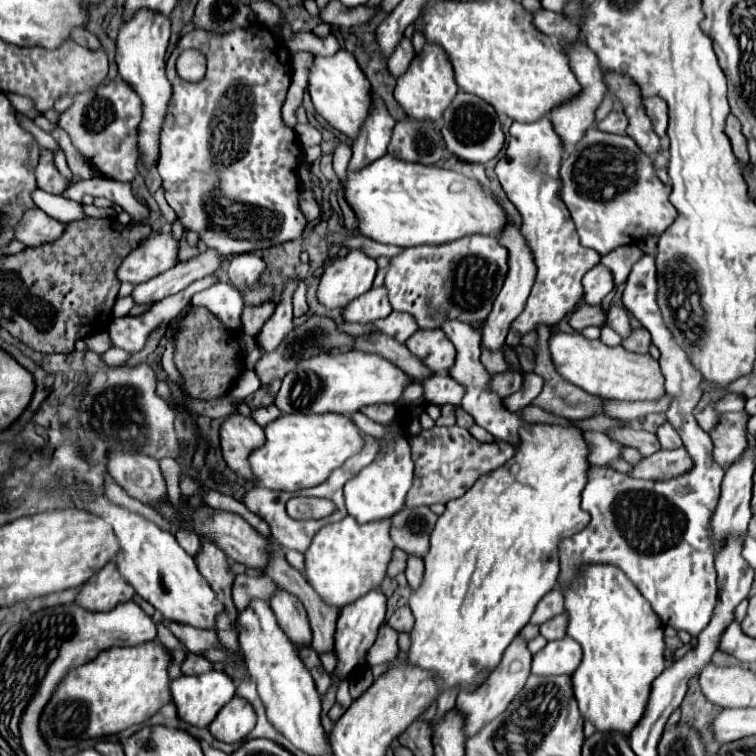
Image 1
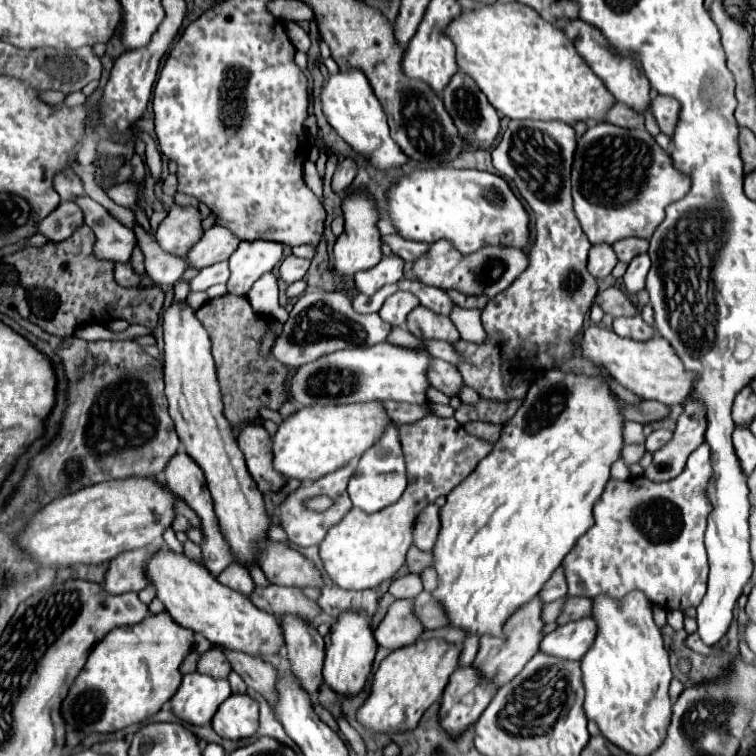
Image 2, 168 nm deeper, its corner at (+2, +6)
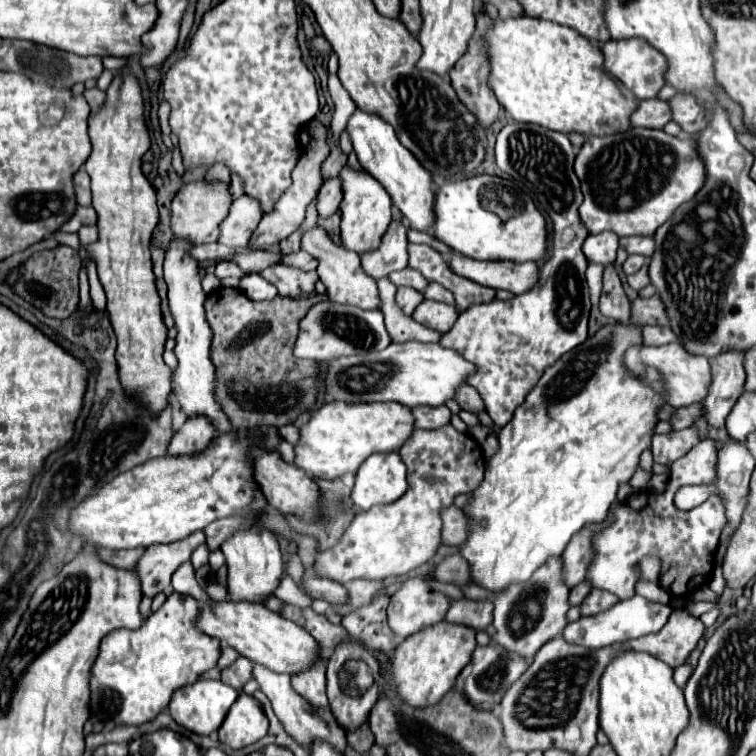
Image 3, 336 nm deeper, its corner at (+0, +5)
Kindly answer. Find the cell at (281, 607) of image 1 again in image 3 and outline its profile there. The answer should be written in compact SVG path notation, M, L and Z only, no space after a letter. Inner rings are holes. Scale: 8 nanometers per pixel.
M320 660L312 670L292 676L292 686L302 698L306 698L306 702L310 702L310 706L326 708L326 662Z

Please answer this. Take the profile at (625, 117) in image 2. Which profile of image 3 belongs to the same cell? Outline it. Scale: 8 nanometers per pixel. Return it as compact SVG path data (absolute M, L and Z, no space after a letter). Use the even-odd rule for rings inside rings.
M660 98L642 100L632 114L632 126L642 128L664 128L664 124L668 124L670 120L670 104Z

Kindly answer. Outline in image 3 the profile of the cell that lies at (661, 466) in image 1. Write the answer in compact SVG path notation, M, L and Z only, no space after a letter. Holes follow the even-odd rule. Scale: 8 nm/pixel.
M730 350L730 354L718 354L718 358L710 358L714 380L710 384L708 396L702 400L702 406L706 410L704 418L714 428L724 426L726 416L736 404L738 396L744 392L742 386L746 382L746 372L742 358L744 354L738 354L738 350Z

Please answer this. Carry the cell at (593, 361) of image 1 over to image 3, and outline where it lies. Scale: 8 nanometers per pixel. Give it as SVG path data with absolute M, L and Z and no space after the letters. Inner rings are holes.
M672 342L666 346L658 346L658 348L630 348L626 352L626 368L636 374L636 376L644 376L644 368L646 366L654 366L664 374L664 386L668 392L668 402L674 408L682 408L682 406L690 406L700 402L700 398L706 396L706 390L710 386L710 364L706 358L698 358L694 354L686 354L686 350L682 350L680 342Z

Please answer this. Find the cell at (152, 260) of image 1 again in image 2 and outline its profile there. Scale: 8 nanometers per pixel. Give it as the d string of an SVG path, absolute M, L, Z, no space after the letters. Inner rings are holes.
M172 205L166 219L154 233L154 241L170 255L184 257L188 249L200 241L202 227L200 227L200 213L194 207L180 207Z

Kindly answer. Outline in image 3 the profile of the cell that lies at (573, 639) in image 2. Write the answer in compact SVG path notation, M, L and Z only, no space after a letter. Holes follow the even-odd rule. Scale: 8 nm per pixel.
M634 596L628 600L620 600L616 606L612 606L606 612L600 612L596 616L582 616L576 622L570 622L562 636L572 642L572 644L580 644L586 648L602 648L602 646L610 646L616 642L624 642L624 640L632 640L632 638L640 638L652 632L658 632L670 618L672 608L668 604L660 604L660 602L650 602L642 596Z

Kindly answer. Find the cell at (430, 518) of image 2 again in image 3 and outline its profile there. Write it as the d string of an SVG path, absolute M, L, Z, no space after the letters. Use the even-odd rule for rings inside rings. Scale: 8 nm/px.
M450 506L446 510L442 510L442 542L450 544L450 546L458 546L462 542L466 542L466 534L468 534L468 518L464 516L464 510L458 506Z

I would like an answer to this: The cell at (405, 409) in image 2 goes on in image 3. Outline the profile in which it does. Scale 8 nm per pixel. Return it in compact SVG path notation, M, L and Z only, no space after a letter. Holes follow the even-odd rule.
M416 406L412 408L412 414L416 418L416 428L424 428L424 430L436 430L442 428L446 424L450 424L450 416L452 412L446 406Z

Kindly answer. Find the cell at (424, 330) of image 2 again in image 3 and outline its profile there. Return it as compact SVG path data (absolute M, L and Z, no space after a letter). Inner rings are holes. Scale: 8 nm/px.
M424 300L412 314L412 318L432 330L446 332L454 326L458 312L454 306L446 306L444 302L434 302L434 300Z

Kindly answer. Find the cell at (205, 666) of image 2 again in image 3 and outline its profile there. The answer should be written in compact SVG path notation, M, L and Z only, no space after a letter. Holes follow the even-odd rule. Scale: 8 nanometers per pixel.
M240 656L240 658L236 660L236 664L232 664L232 666L226 668L226 670L222 670L222 682L228 684L228 686L232 686L232 688L242 690L244 684L246 684L248 680L252 680L252 666L254 666L254 664L252 664L248 658Z

